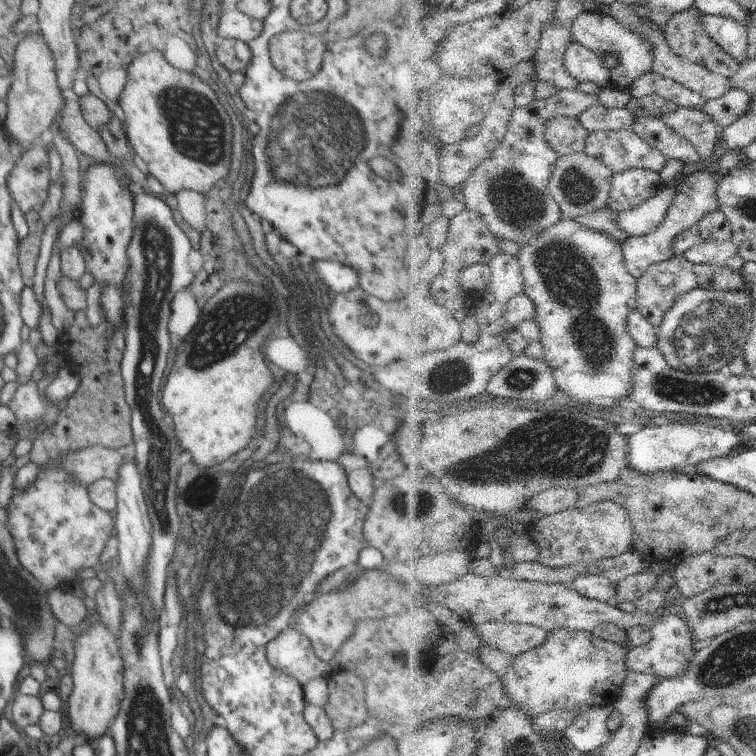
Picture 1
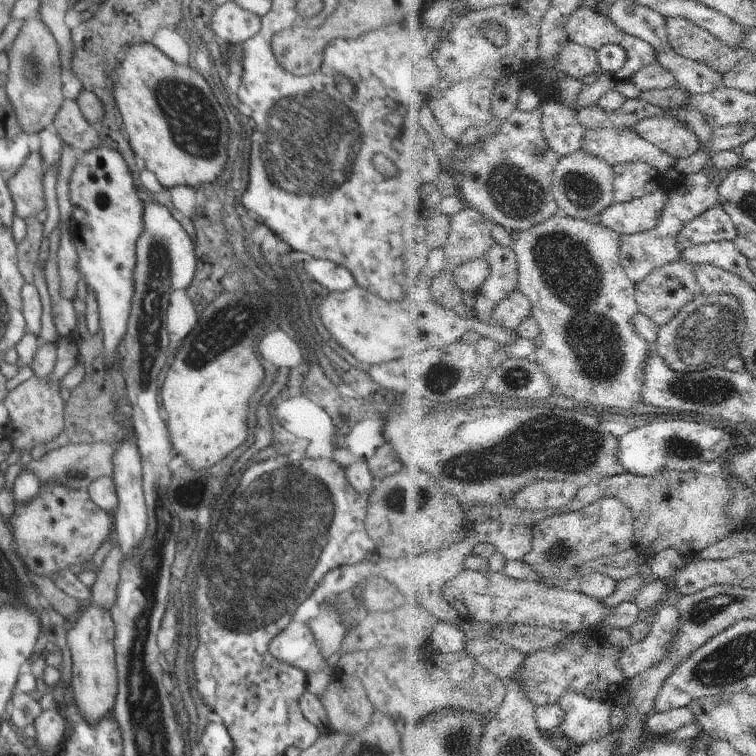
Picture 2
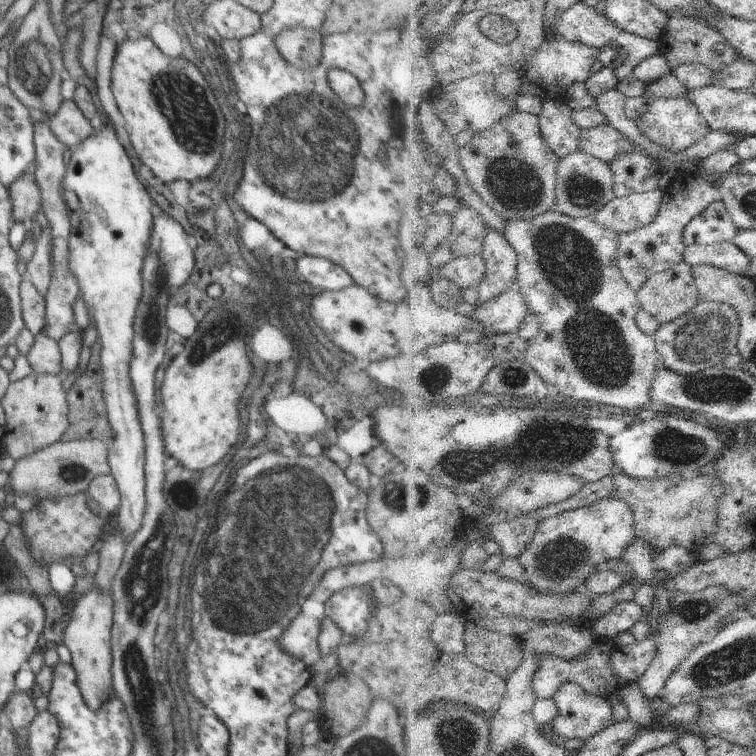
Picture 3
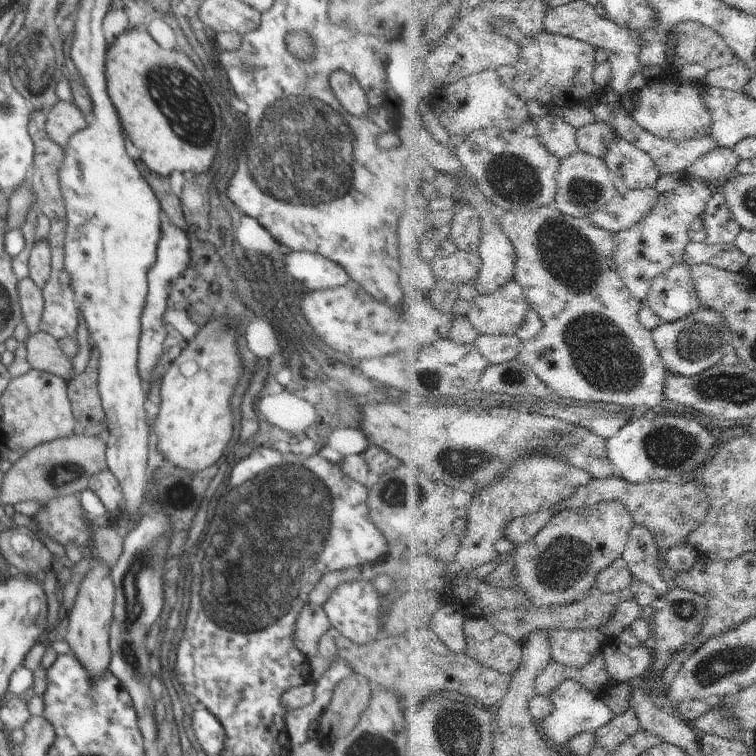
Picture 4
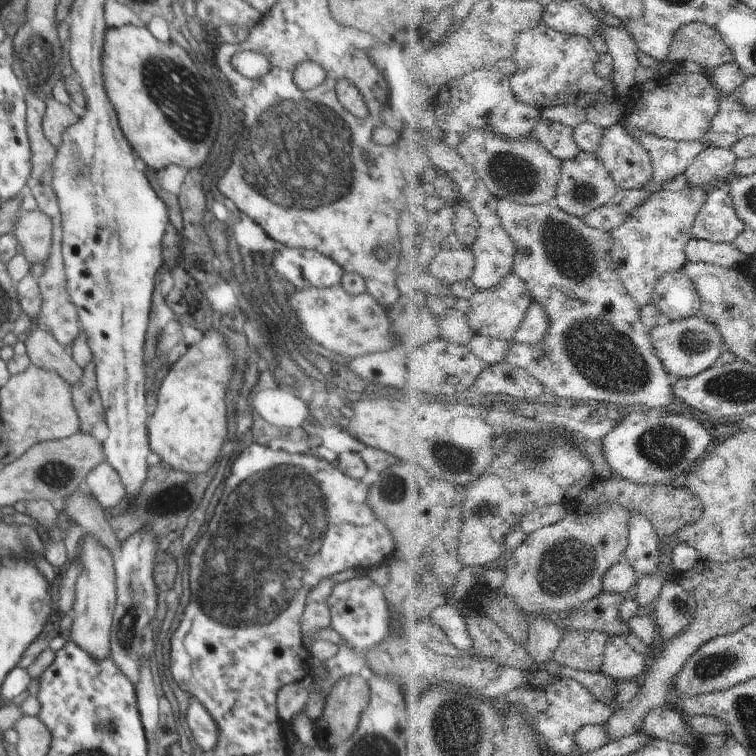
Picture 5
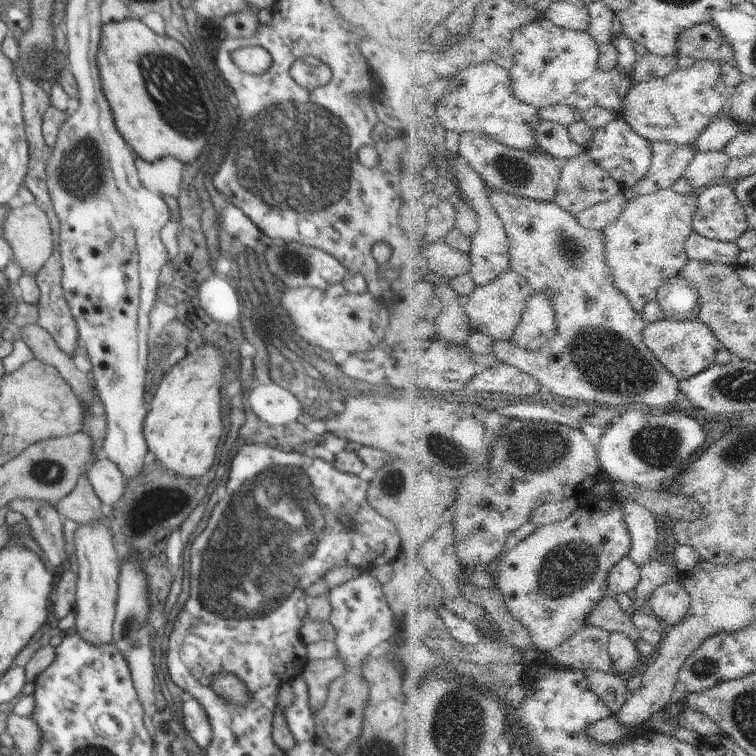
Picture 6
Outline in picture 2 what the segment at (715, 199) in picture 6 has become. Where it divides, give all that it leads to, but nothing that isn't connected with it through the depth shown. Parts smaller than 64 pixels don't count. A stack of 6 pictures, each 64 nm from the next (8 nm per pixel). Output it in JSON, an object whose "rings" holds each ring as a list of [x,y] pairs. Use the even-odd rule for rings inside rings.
{"rings":[[[720,202],[700,218],[686,225],[680,236],[680,248],[685,252],[690,247],[704,243],[735,241],[740,235],[737,223]]]}

